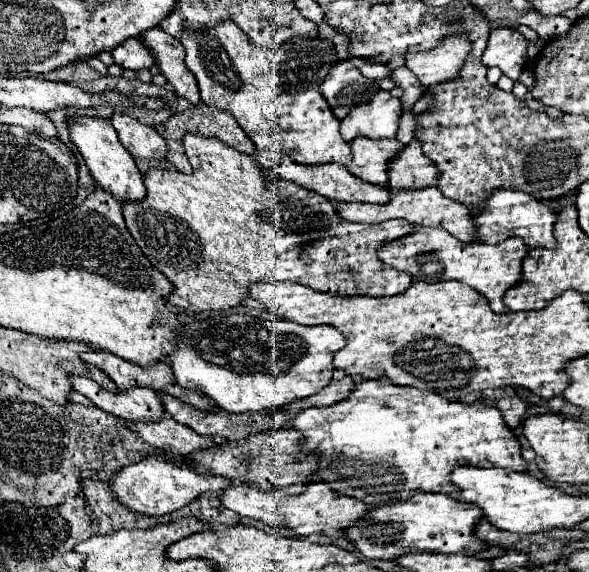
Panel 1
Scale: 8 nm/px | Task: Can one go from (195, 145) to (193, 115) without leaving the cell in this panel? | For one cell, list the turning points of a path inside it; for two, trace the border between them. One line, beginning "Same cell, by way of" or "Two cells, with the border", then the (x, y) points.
Two cells, with the border (172, 170), (183, 172), (184, 174), (191, 174), (193, 172), (183, 143), (186, 134), (215, 138), (235, 148), (238, 152), (250, 155)

